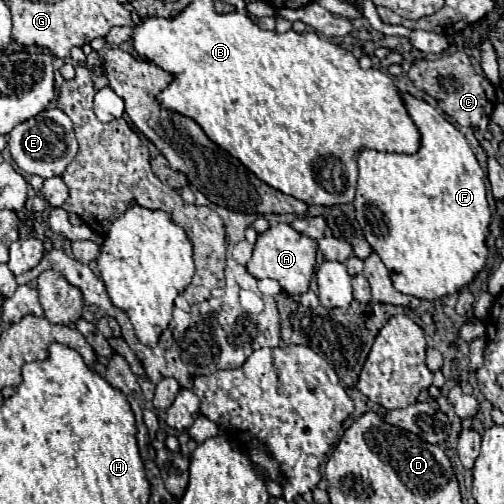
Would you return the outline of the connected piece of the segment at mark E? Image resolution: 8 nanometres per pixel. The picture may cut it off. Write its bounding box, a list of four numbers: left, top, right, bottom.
[8,107,78,179]

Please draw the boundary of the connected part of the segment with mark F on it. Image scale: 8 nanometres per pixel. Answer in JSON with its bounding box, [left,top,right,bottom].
[356,95,490,301]

